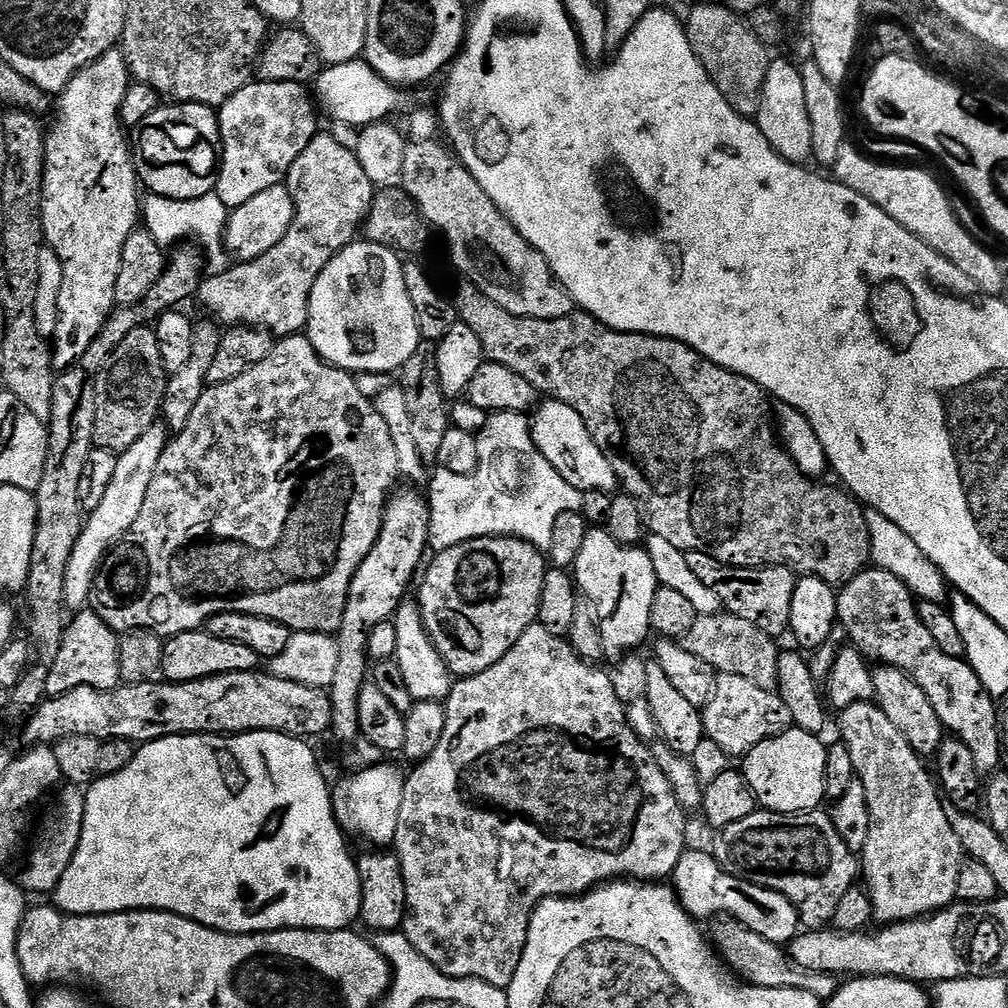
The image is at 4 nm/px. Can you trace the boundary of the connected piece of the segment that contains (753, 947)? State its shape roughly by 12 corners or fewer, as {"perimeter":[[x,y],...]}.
{"perimeter":[[732,916],[711,921],[720,959],[746,984],[827,1002],[833,973],[802,970]]}

